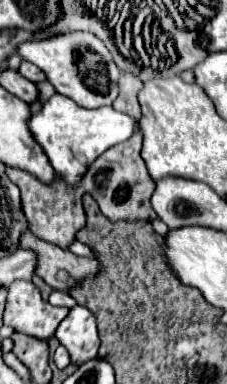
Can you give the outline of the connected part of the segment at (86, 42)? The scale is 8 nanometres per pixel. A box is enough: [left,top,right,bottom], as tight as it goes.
[19,32,119,108]

